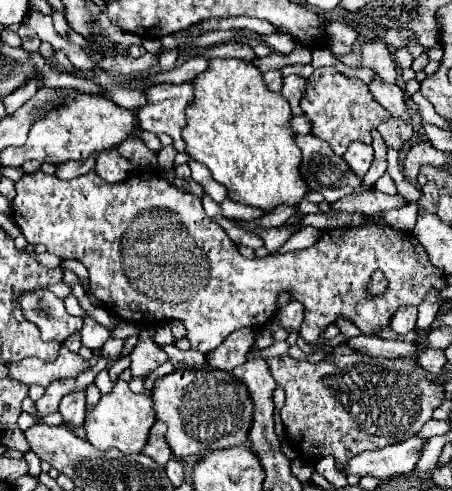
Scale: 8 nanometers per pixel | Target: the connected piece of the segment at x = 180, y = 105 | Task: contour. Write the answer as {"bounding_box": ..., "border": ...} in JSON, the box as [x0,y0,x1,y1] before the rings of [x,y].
{"bounding_box":[138,82,194,152],"border":[[[190,82],[184,84],[156,84],[146,90],[148,106],[138,108],[140,128],[148,132],[164,132],[174,138],[174,146],[178,152],[186,152],[186,144],[182,140],[182,128],[186,126],[184,110],[194,100],[194,88]]]}

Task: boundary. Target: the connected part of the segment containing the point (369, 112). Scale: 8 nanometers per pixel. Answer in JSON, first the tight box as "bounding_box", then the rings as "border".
{"bounding_box":[302,68,390,154],"border":[[[336,68],[314,70],[314,74],[308,78],[308,90],[302,98],[302,110],[312,120],[312,134],[326,140],[336,154],[344,154],[348,144],[354,140],[372,144],[372,130],[376,130],[380,122],[390,118],[388,110],[384,110],[372,98],[368,84],[358,78],[342,76]]]}

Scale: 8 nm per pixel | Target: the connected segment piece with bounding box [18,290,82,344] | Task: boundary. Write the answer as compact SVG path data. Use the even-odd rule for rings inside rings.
M50 290L26 292L18 298L18 306L24 320L38 326L42 340L56 340L62 344L70 334L82 328L82 318L70 316L64 302Z

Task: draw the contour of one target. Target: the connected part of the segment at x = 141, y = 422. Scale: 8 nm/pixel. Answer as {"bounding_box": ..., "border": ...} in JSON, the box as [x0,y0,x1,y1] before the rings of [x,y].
{"bounding_box":[86,380,156,454],"border":[[[118,380],[108,396],[102,396],[98,406],[86,414],[86,438],[98,450],[118,448],[122,454],[142,452],[148,442],[148,432],[156,422],[156,414],[152,408],[152,398],[144,394],[134,394],[128,388],[128,382]]]}

